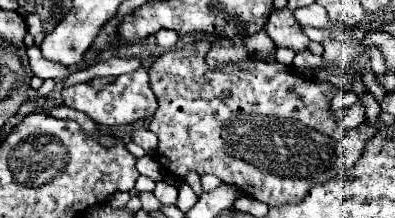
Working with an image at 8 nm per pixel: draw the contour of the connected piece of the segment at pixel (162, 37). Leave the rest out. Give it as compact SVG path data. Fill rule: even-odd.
M160 30L160 32L156 32L156 42L162 48L174 48L178 42L178 34L172 30Z

